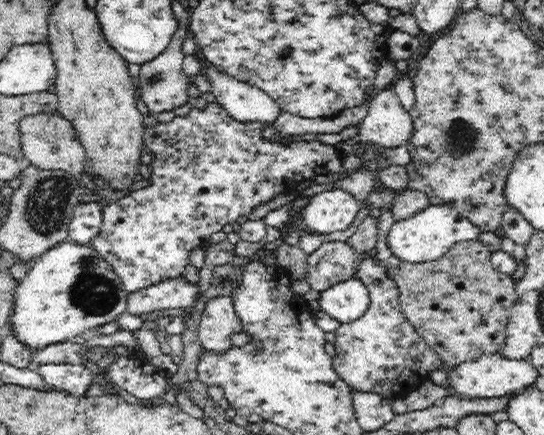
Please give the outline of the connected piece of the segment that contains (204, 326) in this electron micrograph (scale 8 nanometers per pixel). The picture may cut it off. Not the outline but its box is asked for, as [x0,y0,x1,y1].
[197,296,243,355]

